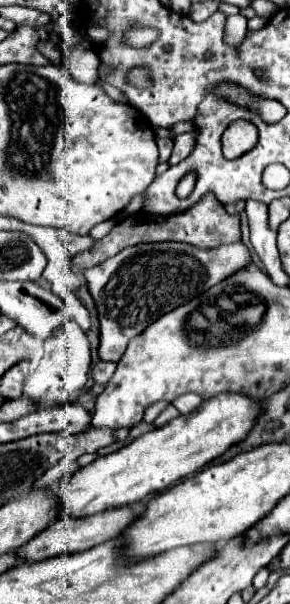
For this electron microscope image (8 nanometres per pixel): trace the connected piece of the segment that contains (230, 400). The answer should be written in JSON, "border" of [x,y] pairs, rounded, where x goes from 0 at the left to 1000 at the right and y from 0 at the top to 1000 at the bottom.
{"border":[[[762,651],[721,664],[700,664],[666,684],[617,687],[576,704],[493,717],[410,747],[341,753],[321,767],[266,776],[252,786],[238,786],[238,793],[210,793],[197,806],[176,806],[210,823],[203,853],[286,859],[369,843],[438,839],[590,806],[645,786],[679,783],[693,773],[845,724],[845,717],[872,707],[872,690],[886,690],[893,674],[900,667],[845,654]]]}

